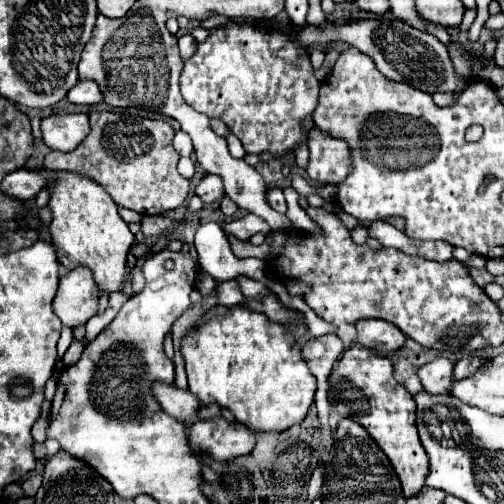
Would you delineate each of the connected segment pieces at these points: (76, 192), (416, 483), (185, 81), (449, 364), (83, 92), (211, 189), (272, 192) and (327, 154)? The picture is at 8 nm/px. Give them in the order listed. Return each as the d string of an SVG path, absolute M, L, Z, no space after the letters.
M45 167L35 169L41 173L47 181L45 189L49 191L49 203L51 209L51 243L57 249L59 263L73 269L77 265L85 265L93 271L97 285L111 293L119 291L121 285L127 281L127 253L135 241L133 233L129 231L127 223L117 213L115 201L109 197L109 193L99 187L97 181L89 179L87 175L71 173L71 171L49 171Z
M357 343L347 347L329 375L329 403L341 417L349 417L369 431L395 467L403 493L407 497L417 495L425 485L427 455L415 431L415 399L401 383L395 381L391 359Z
M229 23L227 27L213 29L207 41L197 47L195 55L185 61L179 85L185 103L199 113L217 117L227 123L231 133L235 133L243 143L245 153L283 155L307 143L303 119L311 117L317 107L319 81L313 75L313 67L309 55L305 53L305 47L287 37L287 33L269 33L249 23Z
M437 357L431 363L419 367L417 375L427 393L445 393L453 381L453 361L447 357Z
M79 81L75 89L67 93L67 99L75 105L97 105L103 101L103 95L95 81Z
M205 175L201 179L201 183L195 187L195 193L201 197L203 203L213 203L219 201L225 195L223 189L223 179L219 179L219 175Z
M269 189L267 191L267 199L269 199L269 203L273 205L273 207L277 207L277 211L279 213L285 213L287 211L287 203L285 203L285 197L283 197L283 193L281 193L281 189Z
M313 127L309 131L309 165L307 175L321 185L343 183L351 165L349 165L349 147L347 143L329 137L327 133Z

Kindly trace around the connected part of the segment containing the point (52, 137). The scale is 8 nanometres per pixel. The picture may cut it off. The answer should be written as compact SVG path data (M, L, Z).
M49 115L41 119L41 137L49 149L73 151L89 133L89 117L79 115Z

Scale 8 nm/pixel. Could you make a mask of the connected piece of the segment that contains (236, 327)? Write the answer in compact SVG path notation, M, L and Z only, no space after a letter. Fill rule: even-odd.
M243 305L235 307L215 307L187 335L181 347L185 359L185 371L189 379L189 391L199 399L201 405L217 403L223 409L229 409L235 419L255 433L269 431L287 431L291 425L301 423L313 403L315 395L315 377L309 373L307 363L299 355L299 343L291 337L285 325L271 323L263 313L251 311Z

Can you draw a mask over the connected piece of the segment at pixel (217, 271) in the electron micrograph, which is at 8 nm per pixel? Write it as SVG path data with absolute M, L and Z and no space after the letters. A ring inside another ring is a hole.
M205 223L205 225L201 225L201 227L197 229L197 233L195 233L195 249L197 249L197 253L199 253L199 265L201 265L203 271L209 273L217 283L231 281L231 279L235 279L237 275L247 275L247 277L251 277L253 281L261 281L261 283L265 283L267 287L277 294L284 305L304 313L305 321L307 321L307 329L309 329L309 333L311 333L313 337L319 337L319 335L335 333L335 331L337 331L337 327L333 327L331 323L327 323L327 321L323 321L321 317L317 317L315 311L305 303L302 297L291 297L286 290L286 286L275 277L269 275L269 271L267 271L267 263L265 263L263 259L237 259L237 257L233 255L231 247L229 247L227 235L225 235L225 231L223 231L221 225L217 225L217 223Z

